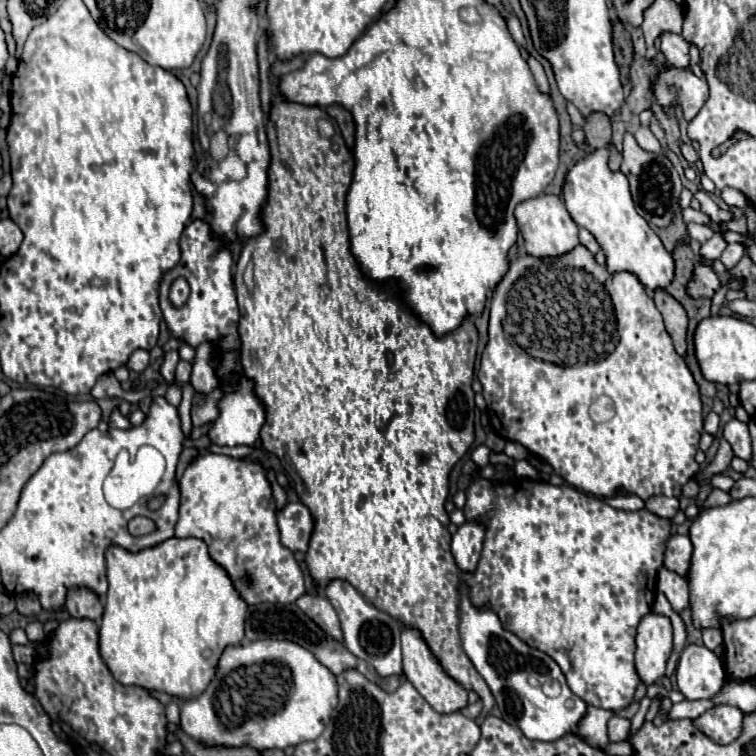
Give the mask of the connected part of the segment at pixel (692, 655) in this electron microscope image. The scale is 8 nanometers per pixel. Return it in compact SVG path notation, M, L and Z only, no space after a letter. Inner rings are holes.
M685 646L675 670L676 682L687 700L711 700L727 676L721 660L705 646Z

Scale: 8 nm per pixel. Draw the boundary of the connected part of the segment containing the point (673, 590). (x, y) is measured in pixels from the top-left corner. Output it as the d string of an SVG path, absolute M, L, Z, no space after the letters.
M667 568L659 570L659 590L667 596L673 610L683 610L689 604L689 586L683 576Z

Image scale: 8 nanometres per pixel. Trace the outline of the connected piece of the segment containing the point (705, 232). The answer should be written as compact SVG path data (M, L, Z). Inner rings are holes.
M689 224L687 230L689 230L689 236L699 240L699 242L705 242L705 240L709 240L713 236L713 230L705 228L703 224Z

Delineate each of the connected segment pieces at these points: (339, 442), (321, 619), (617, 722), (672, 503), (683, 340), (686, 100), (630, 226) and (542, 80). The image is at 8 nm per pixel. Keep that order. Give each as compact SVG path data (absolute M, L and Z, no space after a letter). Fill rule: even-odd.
M277 98L275 110L271 110L269 116L269 144L271 144L271 166L269 166L269 202L263 208L263 222L265 232L257 238L249 238L243 242L241 256L235 270L235 290L237 290L237 302L239 302L239 338L241 338L241 366L243 376L253 382L255 396L265 406L265 424L261 428L261 440L263 449L275 454L283 468L289 472L295 484L295 492L299 500L311 510L311 516L315 520L315 528L309 540L309 548L305 554L305 564L309 568L311 578L317 582L321 590L333 580L345 580L353 588L357 588L377 610L393 616L403 624L405 628L419 630L421 638L441 664L441 668L459 682L465 690L473 690L481 696L485 710L491 710L495 700L489 692L489 686L479 676L479 672L473 668L471 660L465 656L461 648L459 638L459 568L451 554L451 534L443 526L439 516L447 516L445 502L449 496L449 474L451 468L465 456L465 452L471 448L475 434L473 434L473 366L475 366L475 352L477 352L477 330L471 320L465 320L453 336L445 336L445 340L437 340L425 324L417 324L415 316L409 316L405 312L405 304L401 304L401 294L393 284L387 286L375 286L371 280L363 276L359 270L351 250L349 250L349 232L347 232L347 216L345 216L345 200L349 186L353 182L353 168L355 160L353 154L347 150L341 132L335 126L335 136L325 138L319 134L317 122L321 118L329 120L329 114L323 108L317 106L301 106L301 104L289 104L281 102ZM253 264L253 280L251 284L245 282L245 270Z
M305 594L295 602L325 634L329 634L333 640L337 640L339 644L343 644L343 630L341 630L341 622L339 616L335 612L335 608L331 606L331 602L325 596L319 594Z
M613 716L607 724L609 728L609 740L611 742L621 742L629 738L629 720L621 718L621 716Z
M653 496L649 498L647 502L647 510L653 512L655 516L659 518L665 518L665 520L673 520L675 514L679 512L679 500L673 496L673 498L667 498L667 496Z
M655 292L653 300L665 320L665 328L669 336L673 338L673 346L677 354L685 358L687 354L687 314L683 306L677 300L673 300L667 292Z
M663 64L655 80L655 94L663 106L675 104L677 100L685 120L691 120L709 98L709 86L707 80L693 76L689 70L675 70Z
M608 148L596 149L571 168L563 190L565 208L579 228L585 228L595 236L605 252L607 270L611 274L625 270L635 274L645 290L665 290L675 276L675 260L671 252L665 250L659 236L649 228L645 218L637 214L625 176L609 170L609 153Z
M529 57L527 62L530 65L538 89L542 93L549 94L550 88L542 65L533 57Z

